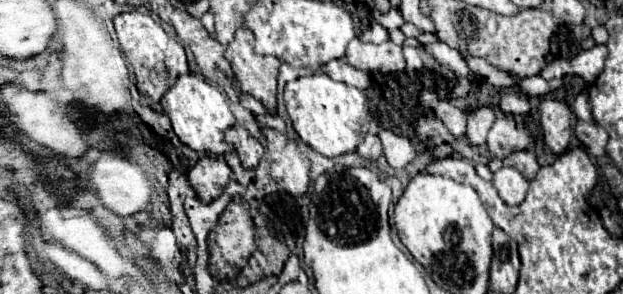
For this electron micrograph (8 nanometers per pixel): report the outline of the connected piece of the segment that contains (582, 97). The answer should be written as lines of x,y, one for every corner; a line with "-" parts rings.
579,94
573,102
573,112
579,120
585,120
589,124
593,124
593,114
591,114
591,104
589,104
589,96
587,94

